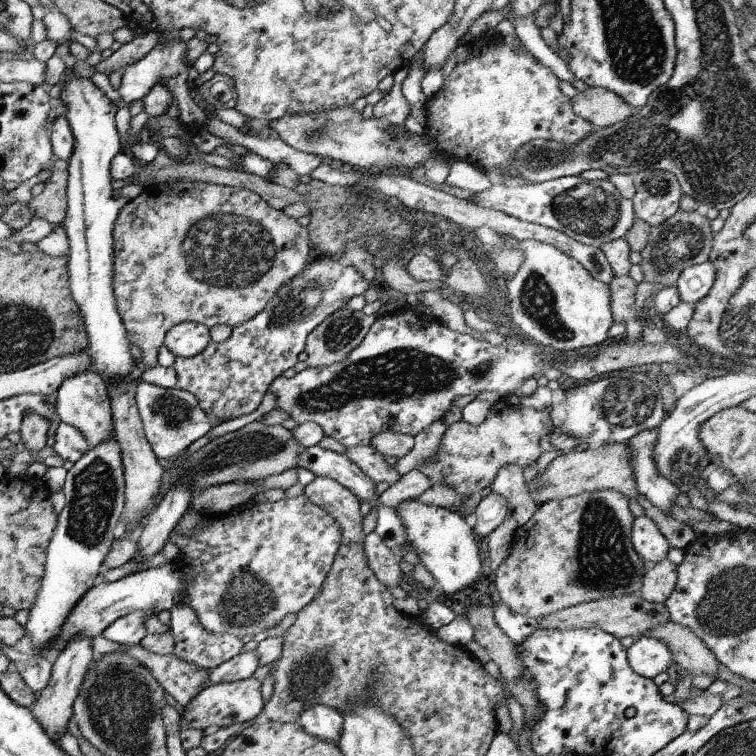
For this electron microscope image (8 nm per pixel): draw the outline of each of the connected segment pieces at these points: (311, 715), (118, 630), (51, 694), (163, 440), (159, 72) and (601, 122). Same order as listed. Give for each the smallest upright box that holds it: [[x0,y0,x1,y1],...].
[[296,705,343,745],[101,610,151,644],[29,637,95,744],[134,380,222,462],[117,37,187,102],[570,87,631,129]]

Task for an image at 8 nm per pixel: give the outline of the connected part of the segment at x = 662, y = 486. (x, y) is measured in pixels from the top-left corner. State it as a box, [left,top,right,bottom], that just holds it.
[627,427,679,516]

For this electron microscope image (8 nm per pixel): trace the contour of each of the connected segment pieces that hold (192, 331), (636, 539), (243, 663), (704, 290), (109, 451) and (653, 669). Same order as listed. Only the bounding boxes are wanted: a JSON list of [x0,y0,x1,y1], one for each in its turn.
[[162,321,209,358],[630,515,670,566],[202,653,258,688],[674,260,716,306],[23,433,124,652],[626,637,672,679]]

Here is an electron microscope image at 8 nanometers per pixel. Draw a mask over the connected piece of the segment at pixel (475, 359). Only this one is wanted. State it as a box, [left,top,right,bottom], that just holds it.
[267,308,562,449]

